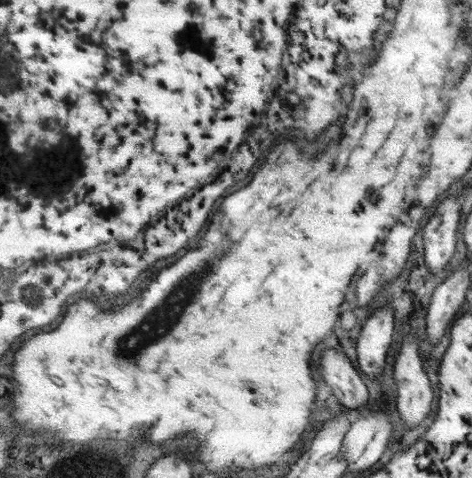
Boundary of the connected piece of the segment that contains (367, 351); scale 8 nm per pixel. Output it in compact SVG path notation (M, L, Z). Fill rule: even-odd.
M384 306L376 310L361 328L362 332L356 342L356 354L358 354L356 360L360 364L360 370L368 378L376 378L384 370L386 354L390 350L392 336L394 336L392 308Z

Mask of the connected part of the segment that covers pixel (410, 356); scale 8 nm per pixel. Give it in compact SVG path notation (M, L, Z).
M412 336L404 338L404 346L394 364L394 380L398 390L396 408L408 430L422 424L432 410L434 390L424 372L419 346Z

